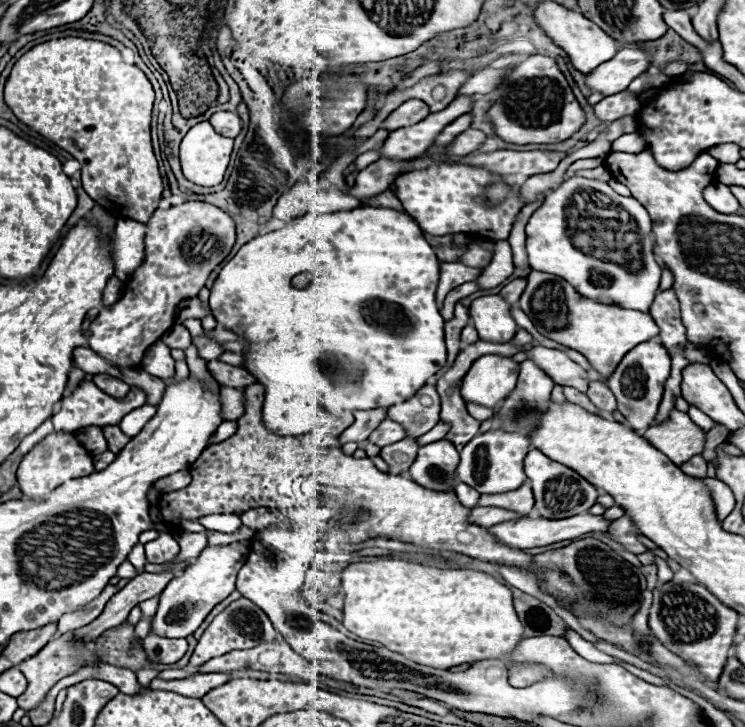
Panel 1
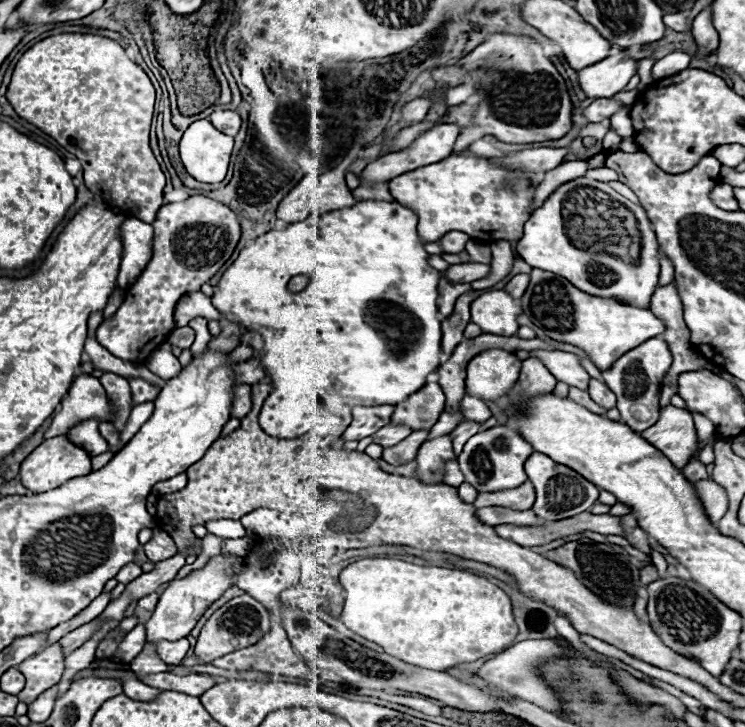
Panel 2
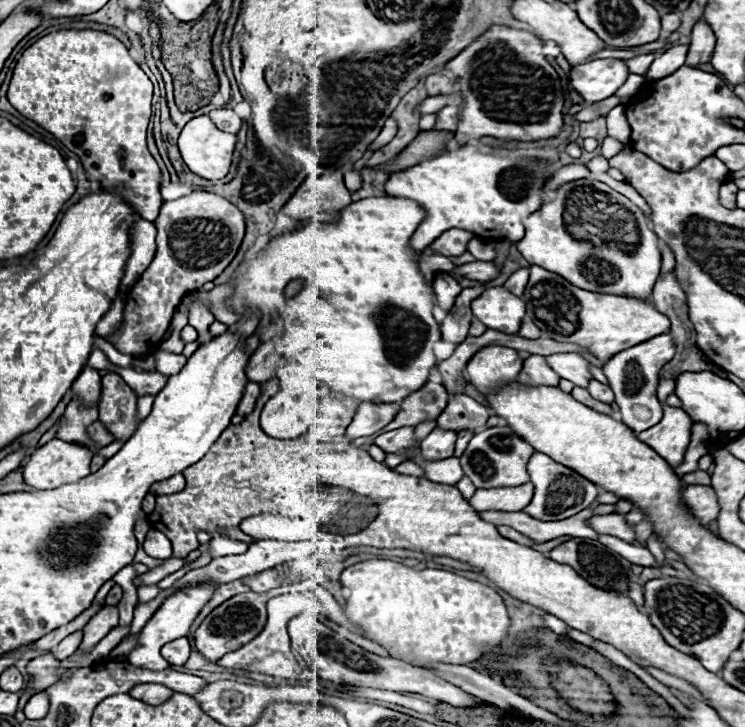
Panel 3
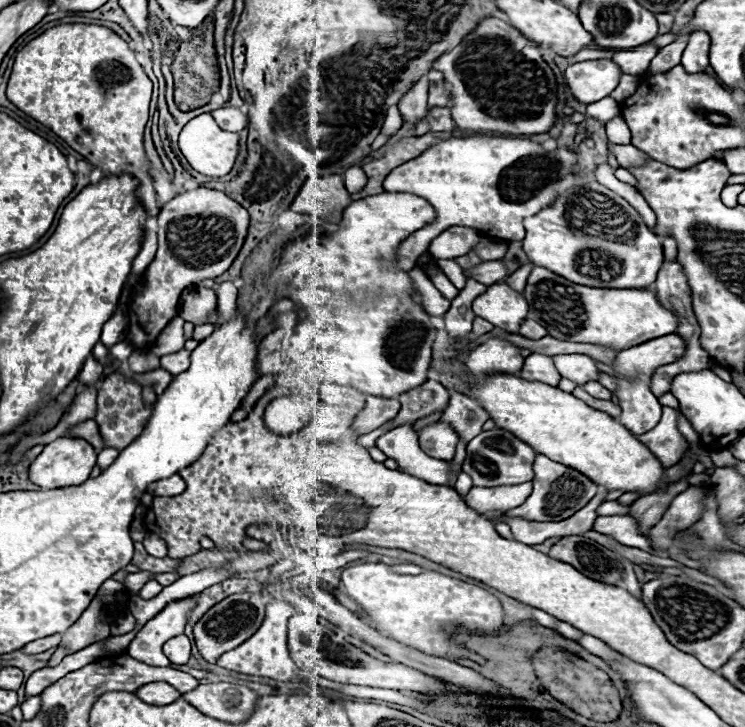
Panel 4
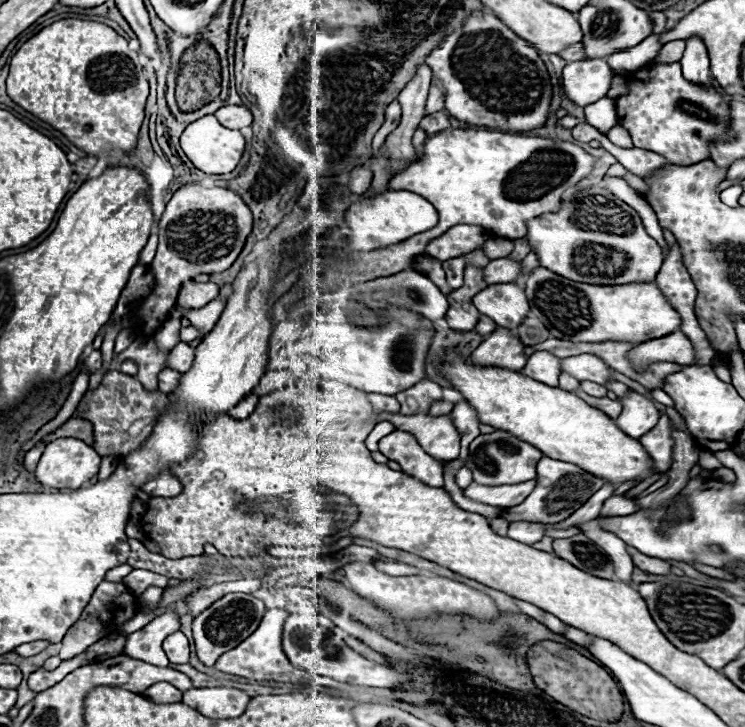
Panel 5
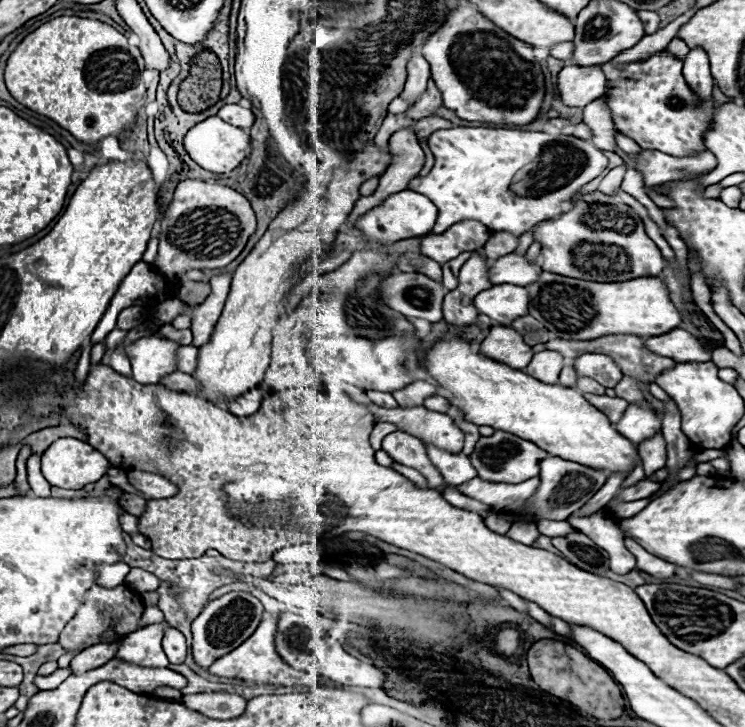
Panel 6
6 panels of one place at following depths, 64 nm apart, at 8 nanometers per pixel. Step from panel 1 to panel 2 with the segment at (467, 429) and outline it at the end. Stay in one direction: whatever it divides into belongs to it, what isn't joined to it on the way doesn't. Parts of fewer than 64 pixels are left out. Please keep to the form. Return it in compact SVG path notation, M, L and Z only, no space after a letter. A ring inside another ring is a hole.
M480 334L472 340L464 340L458 344L458 348L454 350L452 358L448 362L444 362L438 368L440 374L440 388L446 396L446 406L444 412L448 414L456 414L460 412L460 398L466 396L466 388L464 388L464 380L466 380L466 366L468 362L484 352L484 350L492 350L492 348L500 348L506 352L518 352L518 350L556 350L554 346L544 344L542 340L534 338L534 340L520 340L518 336L512 338L500 338L494 334ZM462 420L462 422L456 426L456 430L450 432L450 434L452 434L452 442L454 442L454 452L460 454L464 442L466 442L468 438L472 438L472 434L476 434L478 430L480 430L480 424L478 424L478 422Z

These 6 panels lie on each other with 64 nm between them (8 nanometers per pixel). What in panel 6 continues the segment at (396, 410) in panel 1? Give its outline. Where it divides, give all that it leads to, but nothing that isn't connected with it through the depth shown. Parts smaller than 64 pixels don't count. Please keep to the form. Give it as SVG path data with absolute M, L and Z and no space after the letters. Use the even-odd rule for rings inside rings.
M416 380L406 388L392 392L392 396L398 400L400 406L422 406L424 400L434 394L438 394L438 386L426 380Z

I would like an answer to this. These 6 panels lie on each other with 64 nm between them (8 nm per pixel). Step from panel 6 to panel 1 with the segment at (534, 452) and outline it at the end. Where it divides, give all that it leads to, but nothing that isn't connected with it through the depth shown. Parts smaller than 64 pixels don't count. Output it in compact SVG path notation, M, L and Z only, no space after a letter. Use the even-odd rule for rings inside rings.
M490 430L484 434L476 434L462 450L460 450L460 464L458 464L458 478L460 482L472 486L480 494L498 494L510 492L524 484L526 474L522 462L528 454L528 438L516 432L504 430Z

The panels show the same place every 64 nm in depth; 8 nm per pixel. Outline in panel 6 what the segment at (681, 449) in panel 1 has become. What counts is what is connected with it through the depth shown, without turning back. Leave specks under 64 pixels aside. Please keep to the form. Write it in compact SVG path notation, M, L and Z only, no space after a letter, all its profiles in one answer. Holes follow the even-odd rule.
M658 432L656 436L646 438L644 442L640 442L638 452L640 452L642 464L644 464L646 476L650 476L656 470L666 466L666 440L664 440L662 432Z

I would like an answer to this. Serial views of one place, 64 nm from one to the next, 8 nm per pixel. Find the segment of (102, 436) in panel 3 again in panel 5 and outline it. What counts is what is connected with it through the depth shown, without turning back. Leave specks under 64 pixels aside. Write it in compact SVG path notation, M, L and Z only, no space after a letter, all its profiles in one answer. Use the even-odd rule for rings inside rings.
M70 418L58 430L54 430L52 434L48 434L48 440L56 440L56 438L62 438L62 436L80 438L86 444L94 446L94 430L92 430L92 424L88 420L82 420L82 418Z

